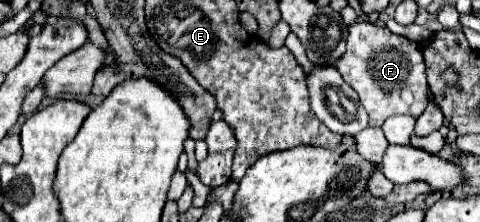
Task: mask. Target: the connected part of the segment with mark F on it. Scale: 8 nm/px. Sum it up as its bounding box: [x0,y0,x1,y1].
[336,23,428,127]

